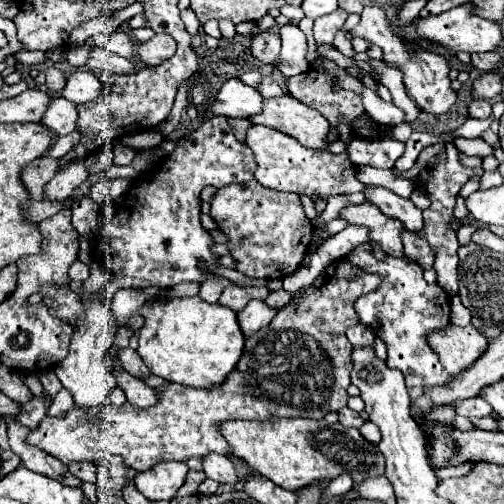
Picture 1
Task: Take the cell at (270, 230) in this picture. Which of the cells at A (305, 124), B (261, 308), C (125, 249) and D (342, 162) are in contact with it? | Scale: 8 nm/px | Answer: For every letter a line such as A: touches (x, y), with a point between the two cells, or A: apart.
A: apart
B: apart
C: touches (235, 183)
D: touches (275, 189)

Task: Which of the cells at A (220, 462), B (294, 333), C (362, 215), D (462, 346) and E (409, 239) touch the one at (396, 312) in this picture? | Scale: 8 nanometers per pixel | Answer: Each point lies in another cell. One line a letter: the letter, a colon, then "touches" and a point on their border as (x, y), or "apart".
A: apart
B: touches (369, 291)
C: touches (396, 256)
D: touches (435, 351)
E: touches (415, 262)

